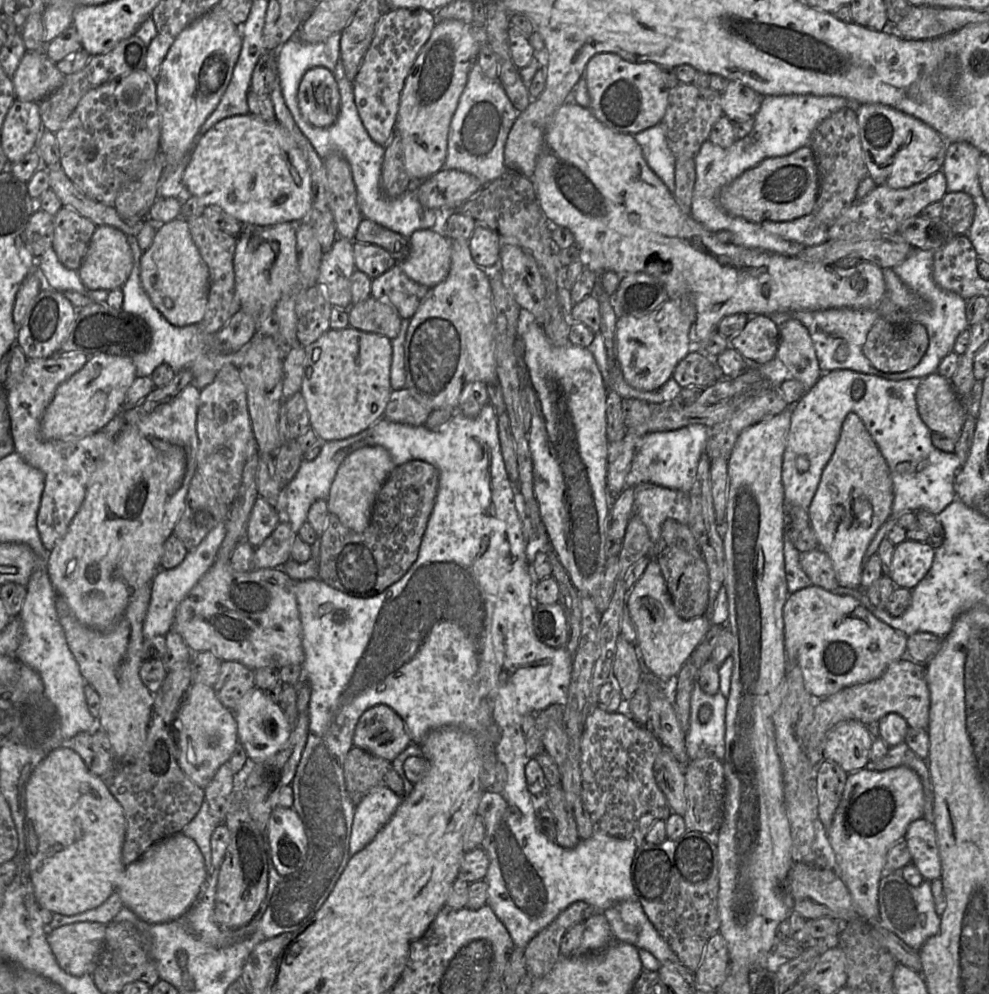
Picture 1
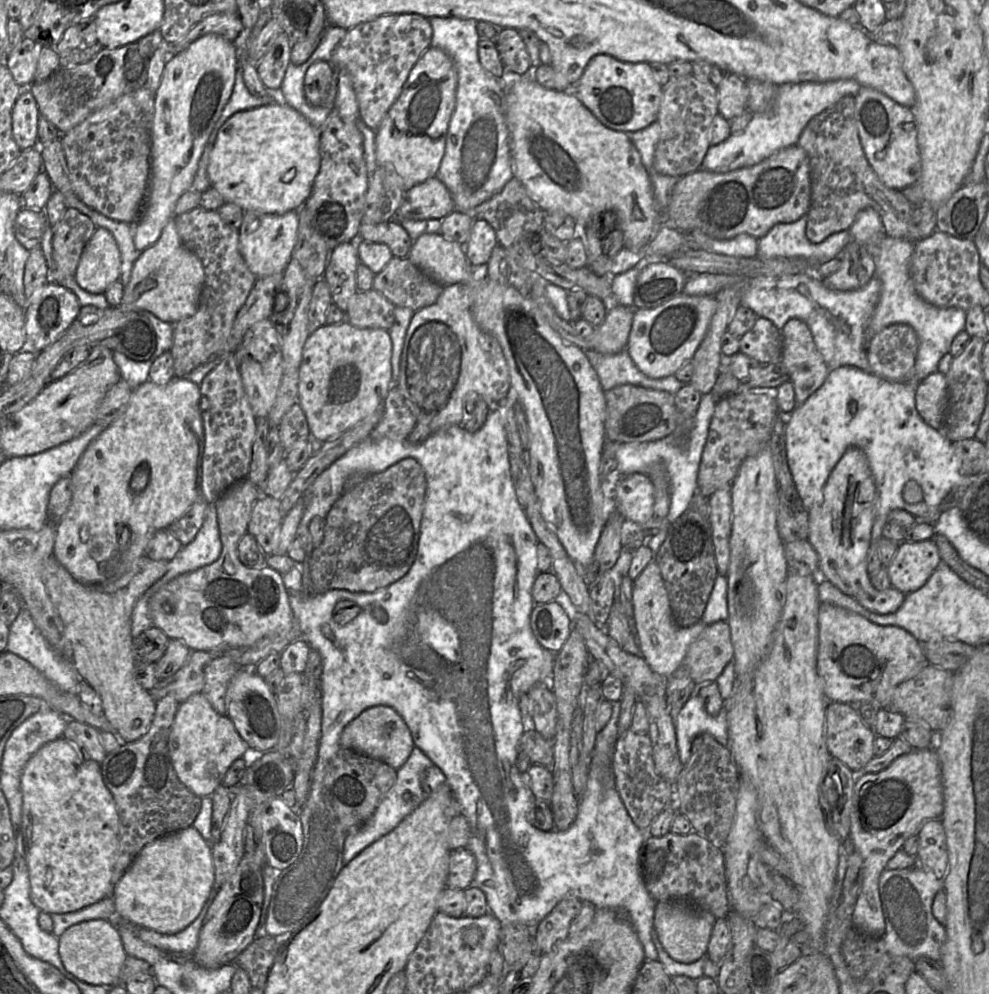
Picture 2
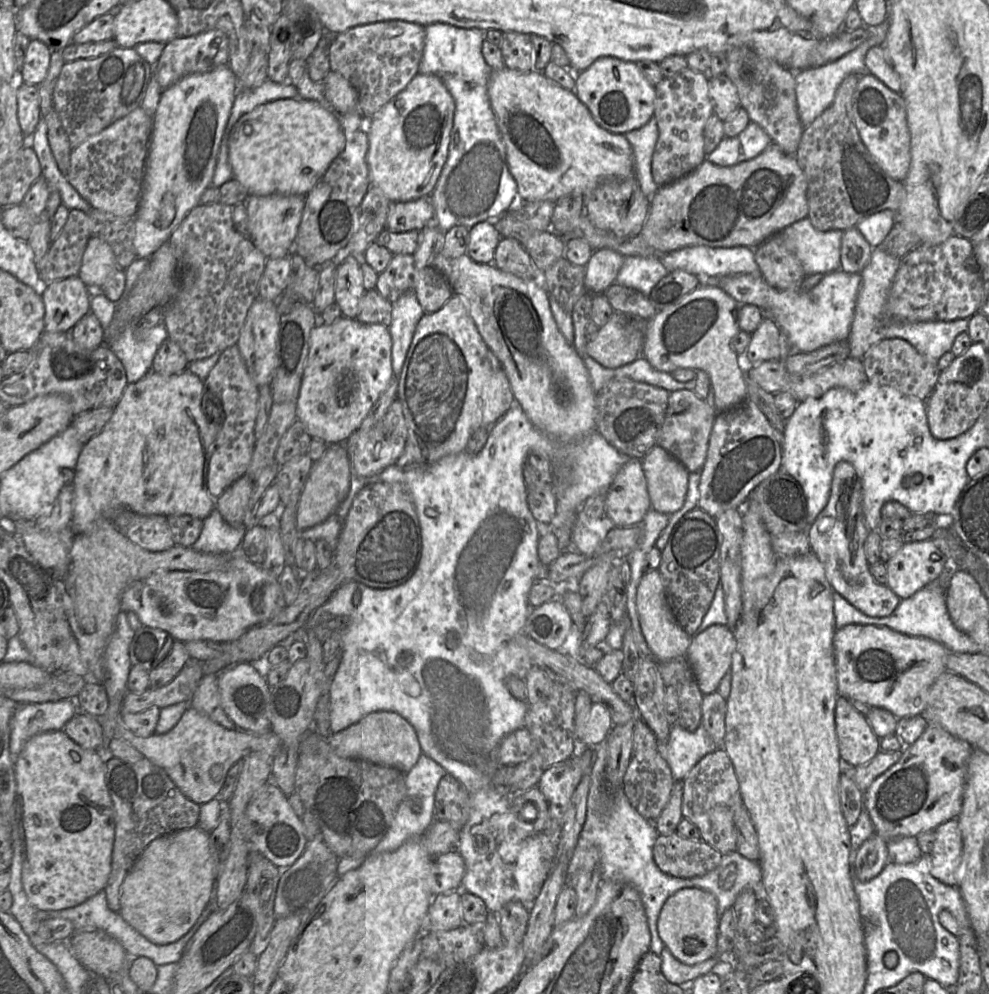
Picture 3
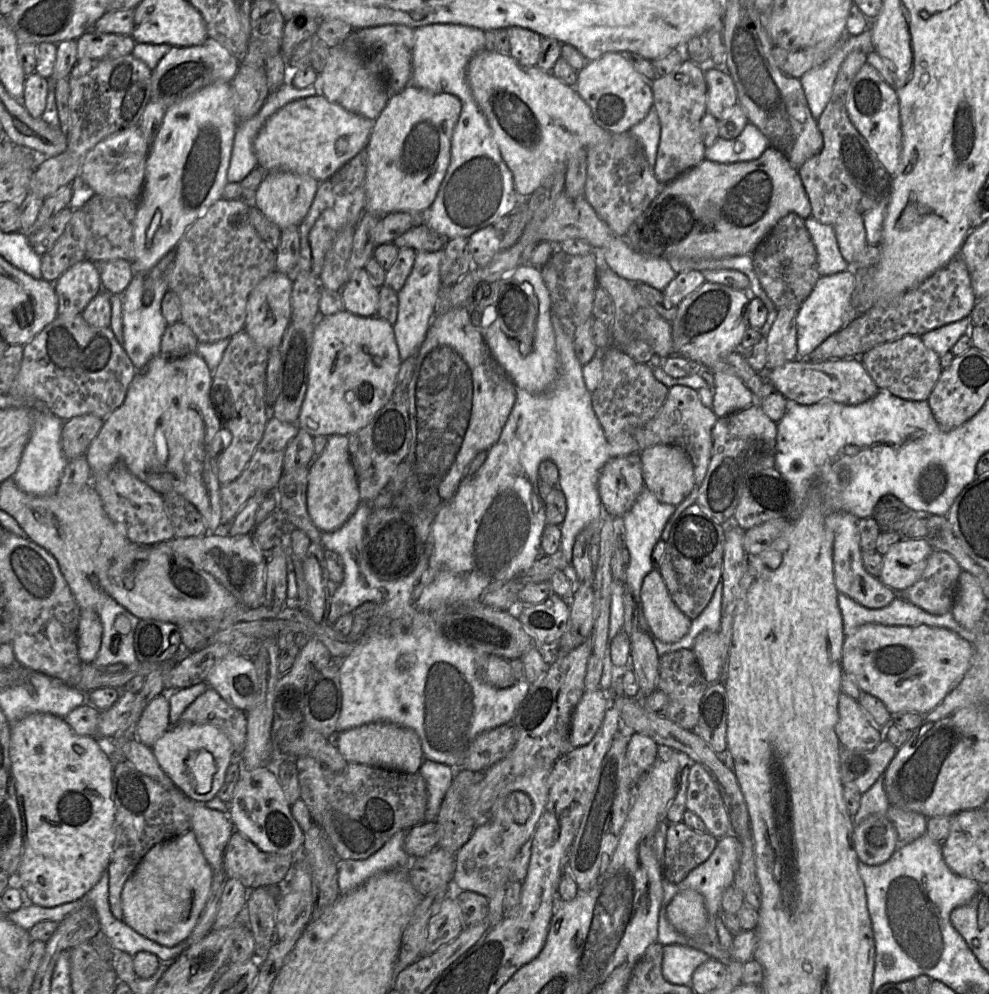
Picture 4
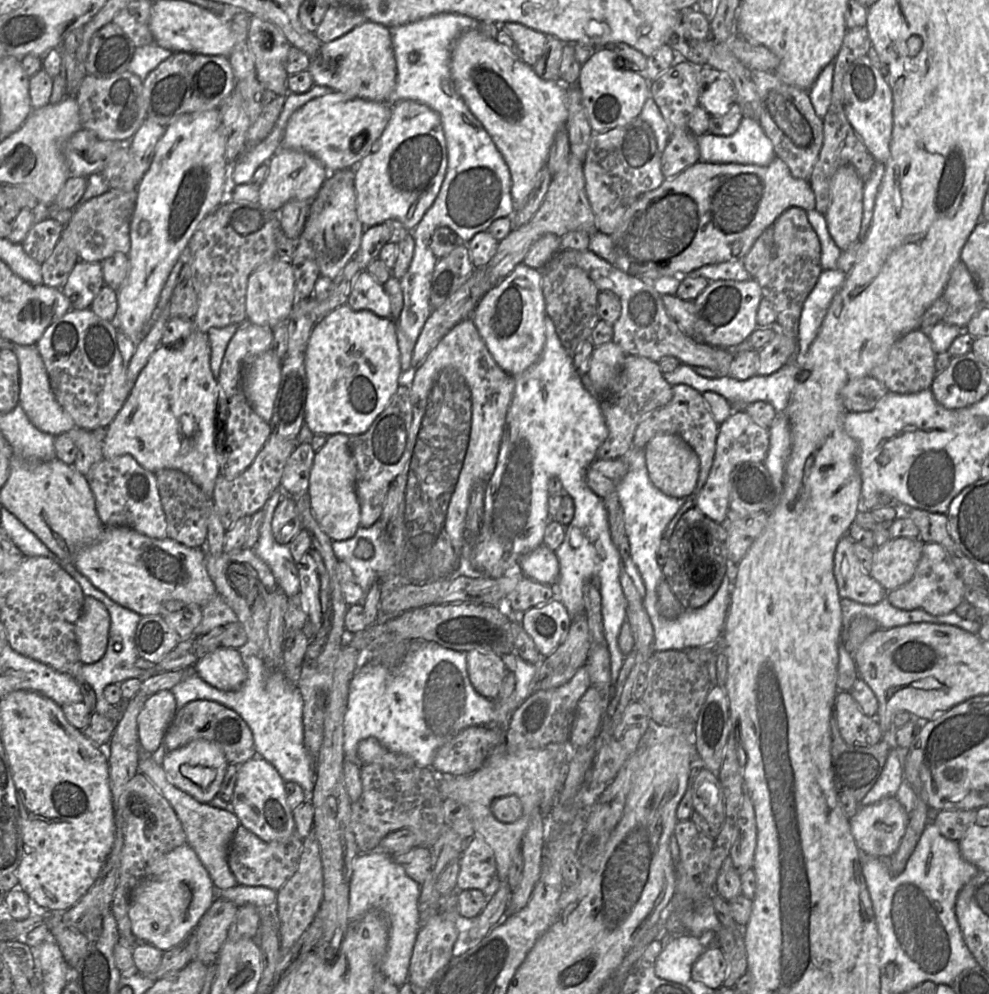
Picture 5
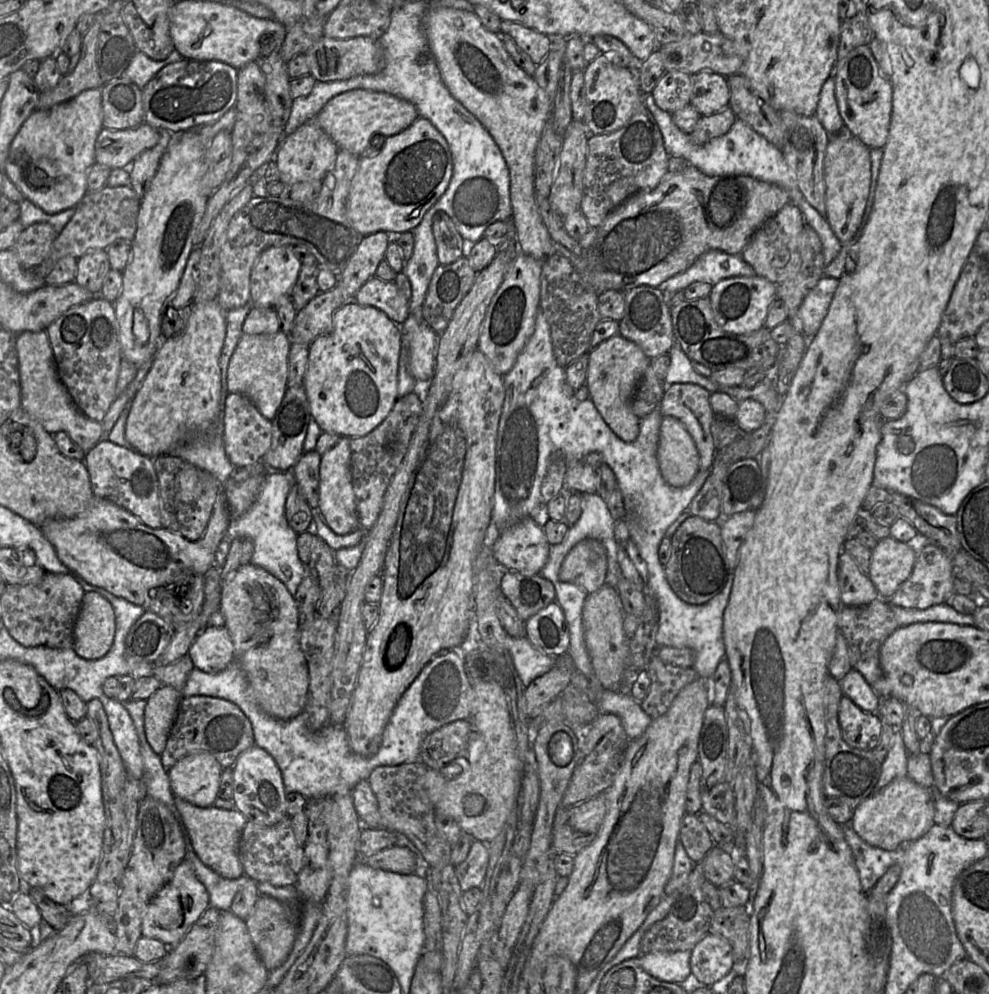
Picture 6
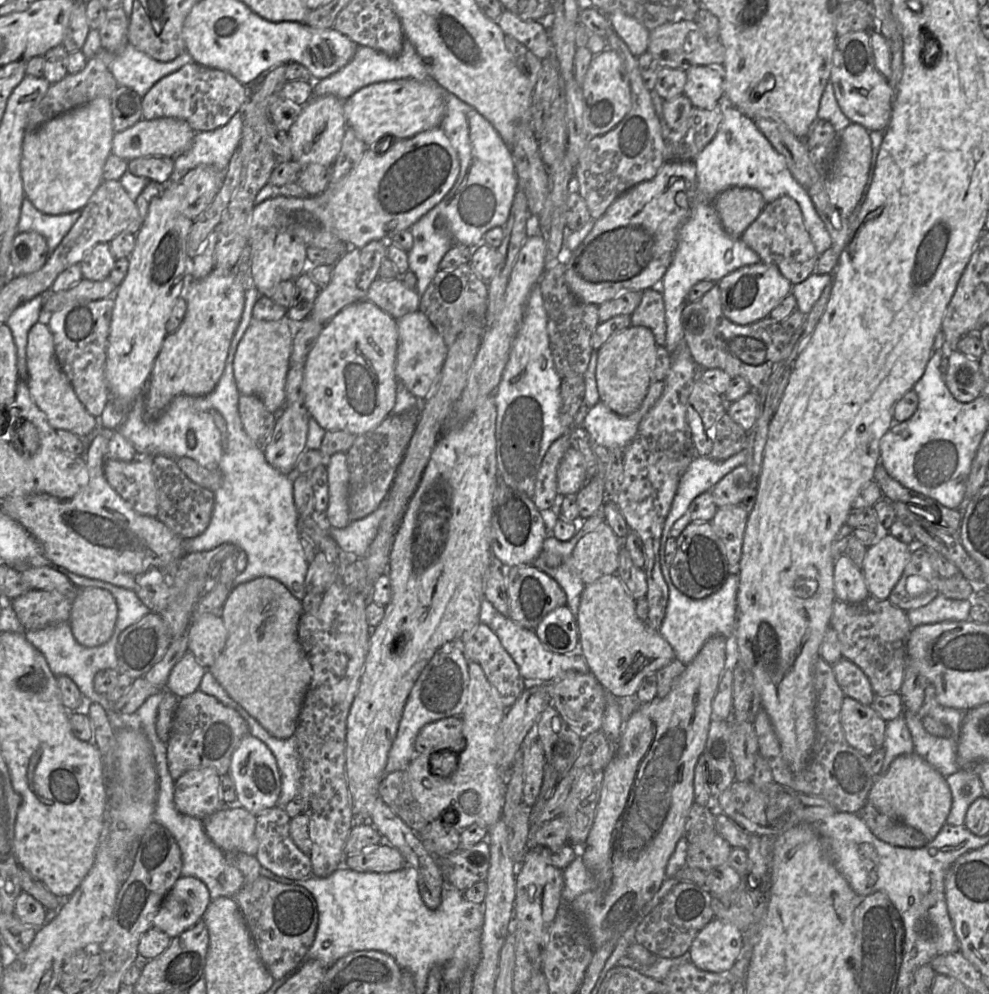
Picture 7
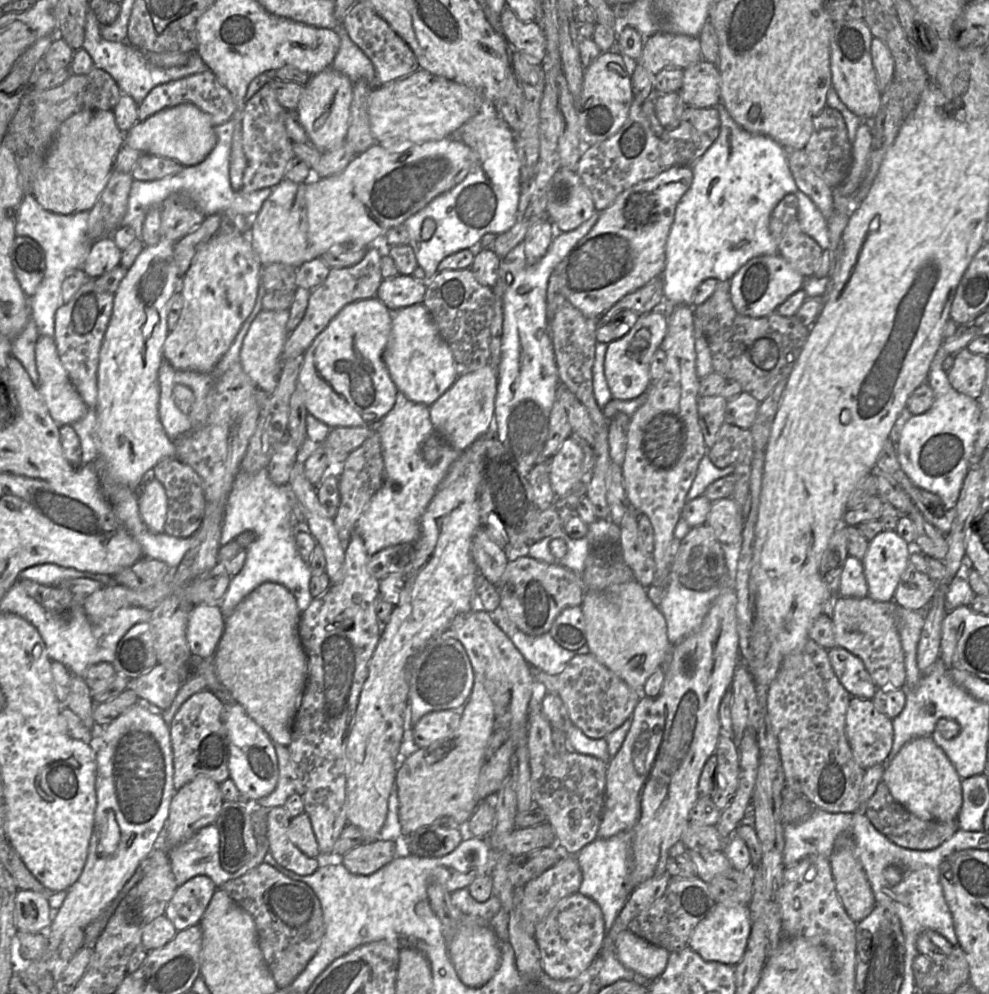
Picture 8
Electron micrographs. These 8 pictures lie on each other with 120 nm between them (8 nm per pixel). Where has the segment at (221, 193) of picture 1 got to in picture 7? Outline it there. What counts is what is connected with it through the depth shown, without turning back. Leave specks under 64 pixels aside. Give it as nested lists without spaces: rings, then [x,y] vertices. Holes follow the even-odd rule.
[[[410,78],[368,85],[344,101],[347,127],[352,128],[365,145],[371,148],[384,136],[402,140],[440,127],[445,114],[442,89],[433,80],[421,82]]]

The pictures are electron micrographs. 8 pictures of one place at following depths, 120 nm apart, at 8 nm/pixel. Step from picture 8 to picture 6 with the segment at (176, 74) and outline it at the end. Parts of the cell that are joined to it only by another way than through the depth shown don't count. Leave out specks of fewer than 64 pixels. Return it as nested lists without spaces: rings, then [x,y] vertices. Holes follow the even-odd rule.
[[[175,49],[166,59],[160,61],[153,60],[143,52],[136,50],[123,77],[131,80],[142,90],[163,67],[182,59],[184,59],[183,56]]]

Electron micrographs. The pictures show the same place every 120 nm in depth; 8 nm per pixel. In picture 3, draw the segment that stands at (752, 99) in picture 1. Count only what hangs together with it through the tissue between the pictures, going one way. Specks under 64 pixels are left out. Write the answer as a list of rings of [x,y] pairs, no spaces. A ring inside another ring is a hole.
[[[726,74],[709,76],[709,97],[714,115],[723,122],[741,106],[737,88]]]

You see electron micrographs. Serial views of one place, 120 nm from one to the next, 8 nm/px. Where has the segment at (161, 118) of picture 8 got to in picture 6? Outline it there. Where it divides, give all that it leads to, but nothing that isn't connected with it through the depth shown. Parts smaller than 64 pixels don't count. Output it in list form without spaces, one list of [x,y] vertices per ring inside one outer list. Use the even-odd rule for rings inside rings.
[[[145,122],[125,130],[103,128],[96,140],[95,163],[111,170],[127,168],[139,154],[154,147],[160,138],[160,130]]]

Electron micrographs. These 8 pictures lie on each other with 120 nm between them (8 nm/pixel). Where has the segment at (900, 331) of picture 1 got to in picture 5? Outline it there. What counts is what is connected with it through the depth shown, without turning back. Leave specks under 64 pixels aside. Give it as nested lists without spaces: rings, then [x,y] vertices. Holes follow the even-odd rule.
[[[914,330],[898,339],[889,350],[886,360],[874,367],[870,375],[880,381],[890,392],[912,394],[931,387],[937,371],[934,351],[928,330]]]

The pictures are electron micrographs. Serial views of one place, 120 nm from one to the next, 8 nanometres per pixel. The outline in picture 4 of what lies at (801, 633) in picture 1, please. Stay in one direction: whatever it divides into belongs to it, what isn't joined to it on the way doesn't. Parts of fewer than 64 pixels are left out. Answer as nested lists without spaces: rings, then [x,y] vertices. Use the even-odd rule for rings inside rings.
[[[868,623],[844,638],[841,664],[843,672],[853,676],[861,691],[879,698],[890,714],[915,712],[924,716],[938,706],[962,680],[969,668],[973,651],[969,641],[945,628]]]

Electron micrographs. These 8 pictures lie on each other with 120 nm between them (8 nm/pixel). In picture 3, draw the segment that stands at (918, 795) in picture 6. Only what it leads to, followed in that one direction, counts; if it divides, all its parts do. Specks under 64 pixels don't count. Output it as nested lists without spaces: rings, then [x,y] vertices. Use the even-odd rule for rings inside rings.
[[[873,833],[855,852],[853,874],[860,881],[877,876],[889,861],[888,842]]]

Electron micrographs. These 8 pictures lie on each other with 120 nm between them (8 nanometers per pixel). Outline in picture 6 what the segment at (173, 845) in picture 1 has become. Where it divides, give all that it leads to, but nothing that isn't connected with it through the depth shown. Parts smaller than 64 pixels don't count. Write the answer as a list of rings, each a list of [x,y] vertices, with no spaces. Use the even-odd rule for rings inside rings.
[[[186,858],[176,867],[172,878],[155,894],[142,919],[142,936],[160,940],[168,947],[176,945],[210,906],[205,886]]]

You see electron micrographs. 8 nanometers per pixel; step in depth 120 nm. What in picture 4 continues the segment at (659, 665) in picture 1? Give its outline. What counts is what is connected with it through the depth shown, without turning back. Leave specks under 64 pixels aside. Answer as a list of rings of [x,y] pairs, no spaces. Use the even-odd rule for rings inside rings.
[[[652,569],[644,578],[640,599],[652,635],[665,643],[679,641],[691,626],[689,619],[672,600],[658,569]]]

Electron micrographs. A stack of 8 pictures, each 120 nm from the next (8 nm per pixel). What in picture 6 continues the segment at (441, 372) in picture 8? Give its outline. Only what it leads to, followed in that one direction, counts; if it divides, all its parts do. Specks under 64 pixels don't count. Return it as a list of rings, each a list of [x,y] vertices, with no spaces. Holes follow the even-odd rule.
[[[423,320],[412,334],[407,334],[409,343],[408,368],[416,382],[430,382],[433,378],[439,336]]]

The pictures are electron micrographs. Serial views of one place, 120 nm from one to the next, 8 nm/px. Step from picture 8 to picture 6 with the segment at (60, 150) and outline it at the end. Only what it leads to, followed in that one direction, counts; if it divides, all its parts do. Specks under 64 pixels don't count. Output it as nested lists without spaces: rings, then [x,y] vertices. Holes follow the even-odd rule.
[[[89,89],[73,99],[49,109],[36,109],[23,123],[13,139],[4,173],[21,191],[25,199],[47,214],[75,208],[87,192],[87,174],[95,164],[95,145],[103,129],[101,89]]]

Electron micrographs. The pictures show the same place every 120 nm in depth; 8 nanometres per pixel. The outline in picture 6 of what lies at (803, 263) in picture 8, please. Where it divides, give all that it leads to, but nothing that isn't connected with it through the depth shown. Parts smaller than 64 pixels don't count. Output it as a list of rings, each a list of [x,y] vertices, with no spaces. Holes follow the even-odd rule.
[[[787,203],[761,225],[740,255],[753,267],[755,275],[764,277],[773,283],[788,280],[794,277],[801,267],[799,236],[803,231],[803,226],[802,211],[793,203]]]

